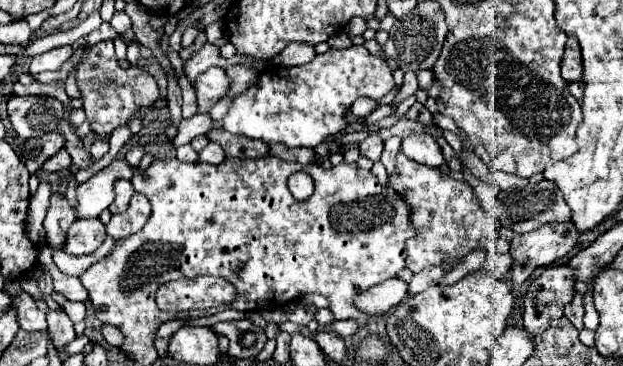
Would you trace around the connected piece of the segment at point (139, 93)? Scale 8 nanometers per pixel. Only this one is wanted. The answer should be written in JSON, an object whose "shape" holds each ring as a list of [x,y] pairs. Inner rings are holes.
{"shape":[[[113,40],[99,42],[91,46],[85,60],[75,70],[77,86],[83,96],[83,110],[87,114],[87,122],[91,124],[91,132],[99,138],[109,138],[111,132],[119,126],[127,126],[135,112],[151,108],[159,100],[159,88],[155,78],[137,66],[121,68],[115,56]],[[91,80],[97,80],[99,86],[91,84]]]}

